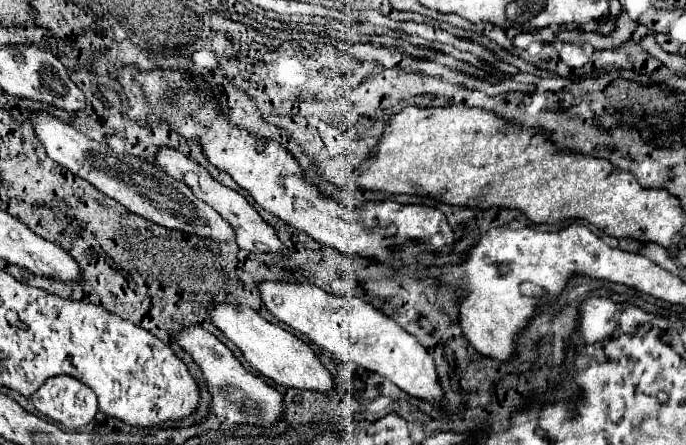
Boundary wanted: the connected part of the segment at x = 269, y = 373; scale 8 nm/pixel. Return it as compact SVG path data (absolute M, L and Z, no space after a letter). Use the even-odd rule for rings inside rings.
M215 305L209 311L209 317L215 327L219 327L227 339L231 339L243 353L243 357L251 363L253 369L257 369L261 375L273 379L277 385L295 387L295 389L307 389L307 391L319 391L329 393L335 387L335 379L331 371L319 361L319 357L313 353L313 349L297 339L287 329L267 323L257 311L245 305Z

